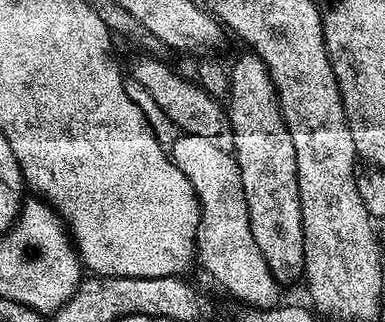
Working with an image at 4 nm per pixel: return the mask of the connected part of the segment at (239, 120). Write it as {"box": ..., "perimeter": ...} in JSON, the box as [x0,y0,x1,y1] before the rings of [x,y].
{"box":[226,52,304,284],"perimeter":[[[244,52],[244,55],[233,66],[230,66],[230,93],[226,98],[226,109],[228,111],[228,119],[232,125],[235,146],[234,157],[242,176],[242,188],[246,192],[246,202],[248,204],[248,211],[250,212],[250,230],[254,232],[254,242],[258,244],[258,250],[262,252],[262,256],[266,260],[266,264],[277,282],[281,284],[296,282],[298,280],[300,282],[304,278],[303,218],[299,202],[298,167],[295,164],[294,143],[291,140],[290,128],[286,128],[286,120],[280,111],[280,98],[276,94],[276,85],[272,83],[272,77],[268,75],[266,64],[257,54]]]}

